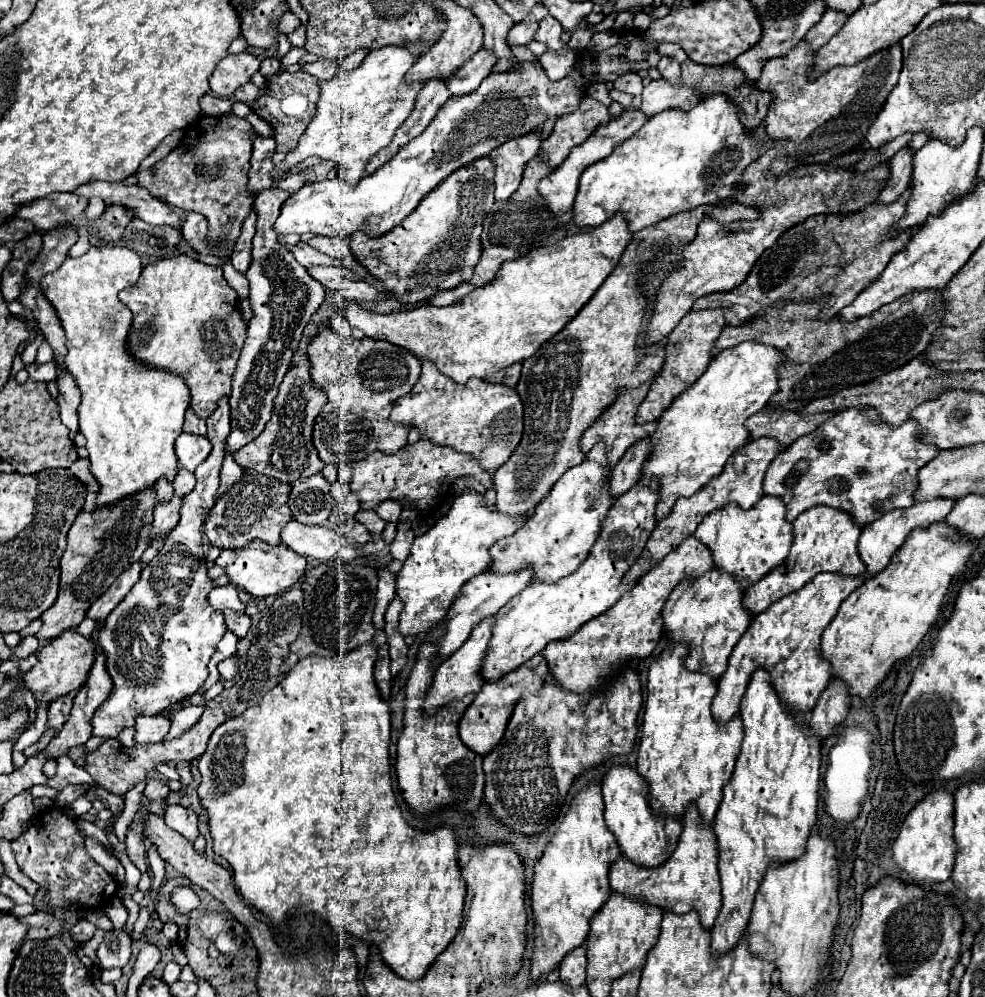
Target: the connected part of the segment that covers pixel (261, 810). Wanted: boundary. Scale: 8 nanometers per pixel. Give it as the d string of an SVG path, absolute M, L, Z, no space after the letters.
M364 644L342 658L320 658L320 656L306 656L298 660L298 664L272 688L258 706L242 712L240 716L226 720L220 728L210 736L206 752L198 758L198 770L202 782L198 786L200 806L206 810L210 836L214 840L214 852L228 860L234 882L242 894L242 898L256 909L266 914L275 931L280 936L293 935L288 929L287 920L298 914L298 910L318 914L328 924L334 926L336 934L348 932L354 938L366 942L368 946L378 948L382 960L402 978L420 980L430 964L444 952L444 948L454 940L460 922L462 922L462 906L466 886L460 876L458 860L456 860L456 836L452 828L436 828L432 832L418 832L404 822L400 806L396 804L392 784L390 784L390 708L388 702L382 700L372 668L376 662L376 648L374 644Z

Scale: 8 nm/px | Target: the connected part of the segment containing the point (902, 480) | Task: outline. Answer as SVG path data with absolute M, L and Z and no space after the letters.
M850 408L830 416L810 436L802 436L782 450L766 470L764 494L784 500L788 522L808 508L826 504L850 512L854 522L864 528L890 510L914 504L918 470L938 452L938 448L922 444L914 420L892 428L882 424L872 408Z

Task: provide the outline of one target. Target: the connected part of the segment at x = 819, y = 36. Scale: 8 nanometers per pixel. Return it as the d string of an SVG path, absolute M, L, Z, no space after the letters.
M826 10L826 16L822 16L822 20L810 28L808 36L804 38L810 44L810 52L818 52L846 22L848 18L842 12L836 10Z

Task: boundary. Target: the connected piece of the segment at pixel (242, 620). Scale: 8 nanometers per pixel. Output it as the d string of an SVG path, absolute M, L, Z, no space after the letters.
M226 610L222 614L224 614L226 628L234 632L238 638L246 638L246 634L250 632L250 618L242 612L232 612L232 610Z

